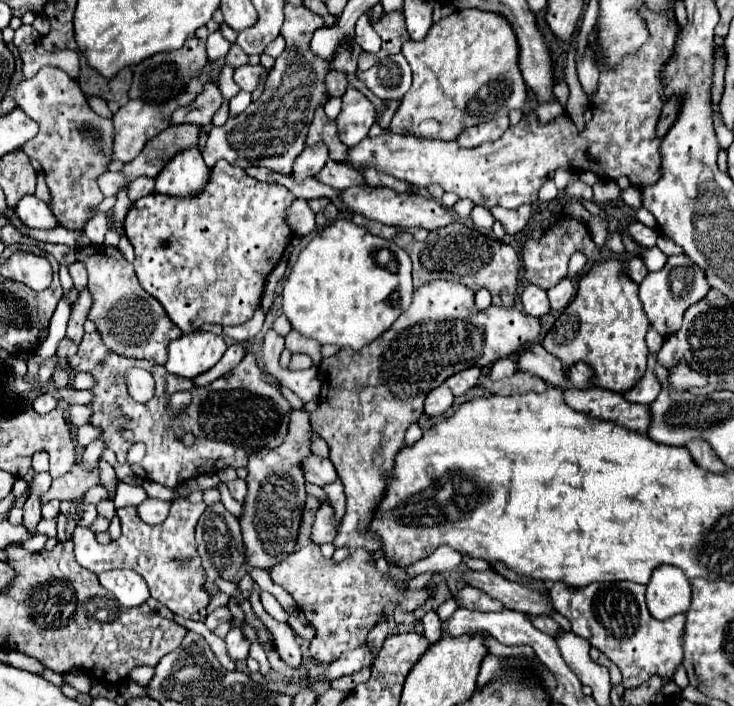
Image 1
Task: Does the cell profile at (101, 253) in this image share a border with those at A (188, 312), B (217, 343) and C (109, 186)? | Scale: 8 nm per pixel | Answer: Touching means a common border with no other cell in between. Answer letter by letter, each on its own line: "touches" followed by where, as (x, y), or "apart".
A: touches (156, 300)
B: touches (167, 345)
C: apart

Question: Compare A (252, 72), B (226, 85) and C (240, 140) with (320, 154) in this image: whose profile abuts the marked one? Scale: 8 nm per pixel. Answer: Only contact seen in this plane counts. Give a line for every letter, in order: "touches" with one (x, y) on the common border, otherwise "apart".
A: apart
B: apart
C: touches (295, 159)

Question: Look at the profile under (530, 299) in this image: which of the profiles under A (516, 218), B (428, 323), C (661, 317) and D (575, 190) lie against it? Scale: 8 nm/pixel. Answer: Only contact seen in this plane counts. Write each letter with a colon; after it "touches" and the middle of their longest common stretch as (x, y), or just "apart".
A: apart
B: touches (531, 315)
C: apart
D: apart

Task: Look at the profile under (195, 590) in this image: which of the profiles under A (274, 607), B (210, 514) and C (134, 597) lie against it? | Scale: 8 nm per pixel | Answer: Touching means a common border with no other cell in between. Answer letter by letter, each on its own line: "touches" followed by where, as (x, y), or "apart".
A: apart
B: touches (199, 555)
C: touches (131, 570)

